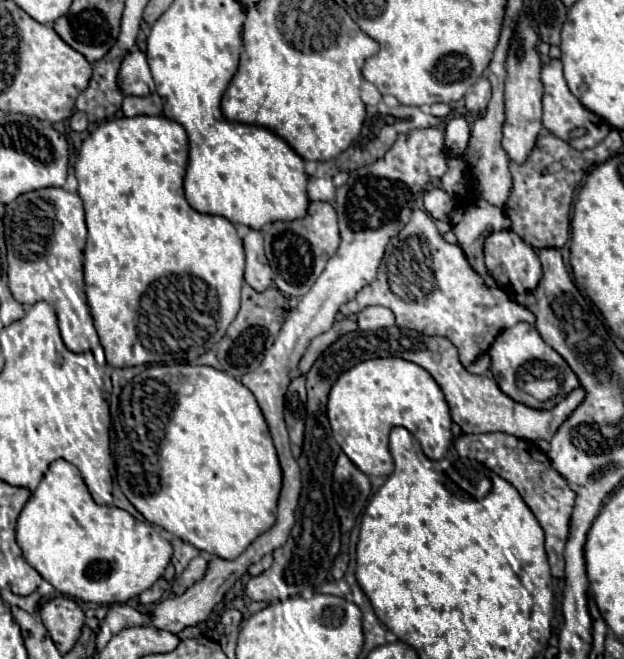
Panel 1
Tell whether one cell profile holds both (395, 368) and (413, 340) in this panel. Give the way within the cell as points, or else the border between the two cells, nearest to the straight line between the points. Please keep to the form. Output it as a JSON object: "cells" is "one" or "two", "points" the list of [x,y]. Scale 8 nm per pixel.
{"cells":"two","points":[[341,375],[354,367],[354,365],[368,359],[397,357],[411,361],[426,369],[434,378],[434,381],[438,383],[439,388],[444,394]]}

